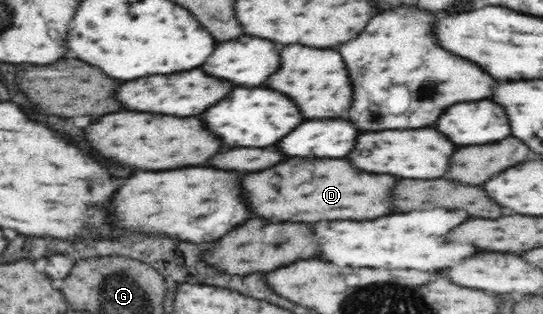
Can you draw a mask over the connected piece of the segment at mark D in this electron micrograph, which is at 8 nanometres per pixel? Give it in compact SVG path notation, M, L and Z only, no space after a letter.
M289 159L287 163L245 179L251 207L259 215L293 223L315 223L319 219L375 219L375 215L391 215L387 191L391 191L395 183L397 179L391 175L355 171L347 159Z

